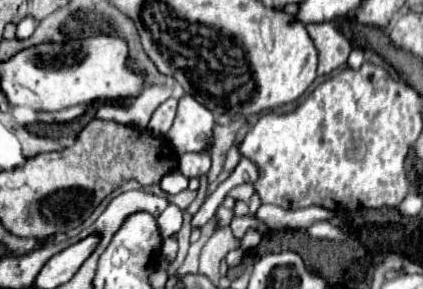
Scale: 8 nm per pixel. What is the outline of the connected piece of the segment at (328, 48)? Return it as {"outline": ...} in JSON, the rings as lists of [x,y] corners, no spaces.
{"outline":[[[329,23],[329,25],[309,25],[307,33],[317,49],[317,73],[319,75],[327,75],[345,65],[351,53],[351,43],[341,31],[337,31]]]}

